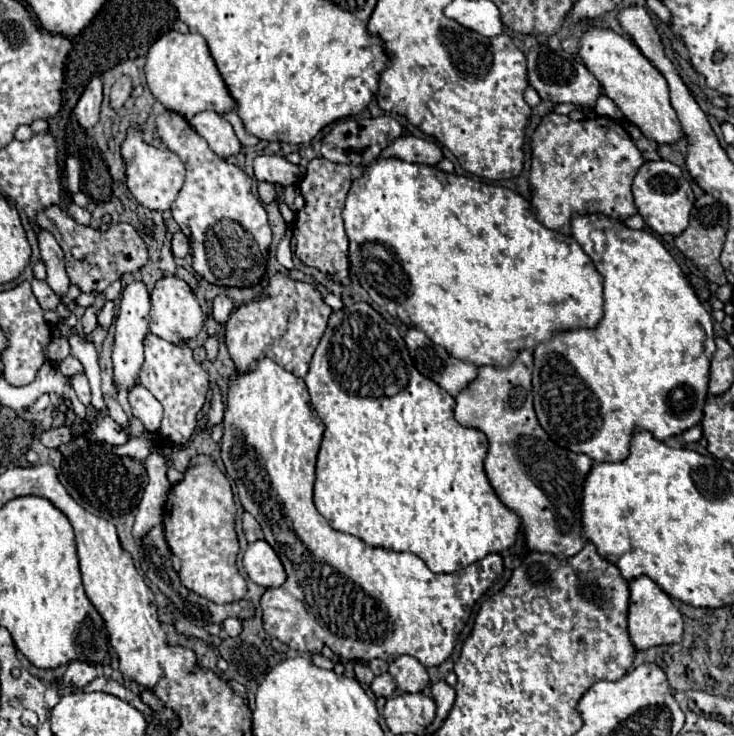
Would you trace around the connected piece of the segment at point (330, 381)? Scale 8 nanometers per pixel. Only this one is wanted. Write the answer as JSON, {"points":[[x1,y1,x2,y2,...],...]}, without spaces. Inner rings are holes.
{"points":[[353,303,349,307,343,307,343,309,331,313,327,329,315,349,313,359,311,359,309,373,305,375,305,383,307,383,309,395,311,395,311,405,317,411,317,415,321,417,321,421,325,423,325,433,323,433,321,449,317,455,315,505,335,531,355,535,369,547,383,547,383,549,397,551,397,553,411,551,411,553,419,555,433,573,455,573,455,571,469,567,471,563,483,559,489,553,501,553,501,551,509,549,515,543,515,535,517,535,521,523,519,523,519,517,499,501,499,497,495,495,495,491,485,475,483,461,487,455,487,437,481,431,461,427,455,421,453,397,443,387,439,387,435,381,423,377,415,369,411,357,405,351,407,351,407,345,405,345,401,333,397,331,397,327,387,323,371,305]]}

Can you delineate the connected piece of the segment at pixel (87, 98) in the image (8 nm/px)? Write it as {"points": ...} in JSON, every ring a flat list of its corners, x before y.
{"points":[[95,77,95,79,91,79,91,83,87,85,87,89,83,91,83,95,79,97,79,101,73,109,77,121,83,129,89,129,99,121,101,99,103,99,103,83,99,77]]}

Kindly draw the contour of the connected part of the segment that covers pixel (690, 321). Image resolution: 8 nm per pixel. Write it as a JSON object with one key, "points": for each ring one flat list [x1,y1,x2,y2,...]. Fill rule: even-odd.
{"points":[[573,215,571,233,603,275,605,315,597,329,559,333,535,347,535,413,553,441,559,435,575,453,585,453,599,463,617,463,627,457,631,437,637,431,649,431,657,441,665,441,699,425,707,399,709,363,715,353,713,319,699,303,681,267,651,233,633,231,607,215],[593,229,601,229,607,235,603,253,593,251,593,241,589,239]]}

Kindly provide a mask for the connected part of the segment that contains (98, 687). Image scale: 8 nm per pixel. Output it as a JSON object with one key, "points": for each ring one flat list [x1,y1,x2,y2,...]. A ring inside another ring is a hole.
{"points":[[97,677,95,681,91,681,89,685,85,685,85,687,81,687,83,691,87,691,87,693,91,693,91,691,105,691,105,693,111,693,111,695,115,695,115,697,119,697,119,699,125,699,125,701,129,701,133,707,137,707,139,711,143,711,145,713,145,717,151,717,151,709,147,709,147,705,143,705,141,703,141,699,137,697,137,695,133,695,127,687,123,687,123,685,119,685,117,681,113,681,113,679,107,679,107,677]]}

